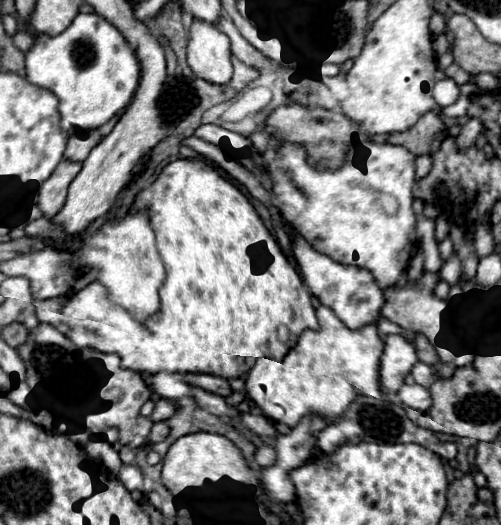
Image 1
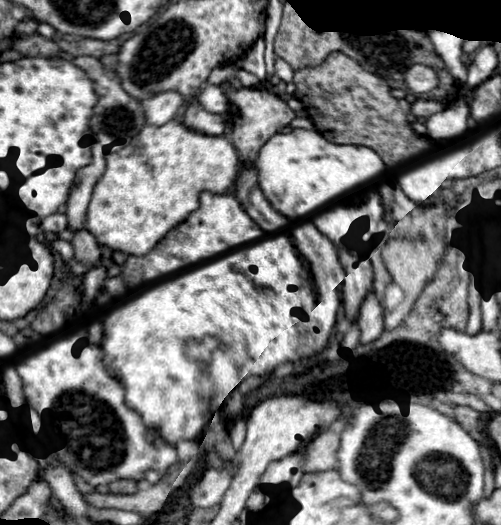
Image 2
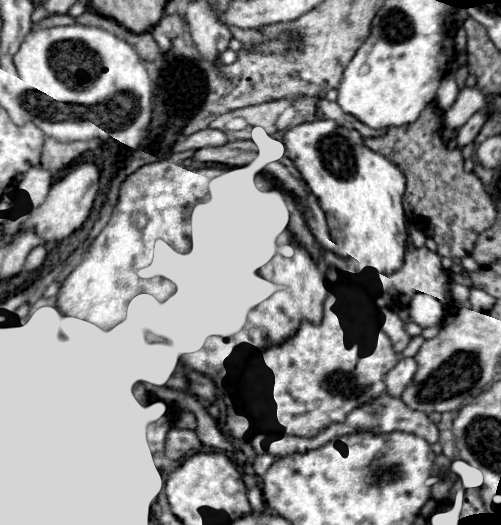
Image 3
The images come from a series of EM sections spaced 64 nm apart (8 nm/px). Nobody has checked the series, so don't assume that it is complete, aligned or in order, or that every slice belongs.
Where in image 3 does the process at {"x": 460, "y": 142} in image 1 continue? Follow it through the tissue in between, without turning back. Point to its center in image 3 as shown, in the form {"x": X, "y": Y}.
{"x": 468, "y": 132}

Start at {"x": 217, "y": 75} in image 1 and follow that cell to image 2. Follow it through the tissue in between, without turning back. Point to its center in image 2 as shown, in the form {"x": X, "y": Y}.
{"x": 478, "y": 356}

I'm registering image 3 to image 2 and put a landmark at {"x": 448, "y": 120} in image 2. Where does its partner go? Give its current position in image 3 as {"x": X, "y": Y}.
{"x": 465, "y": 112}

